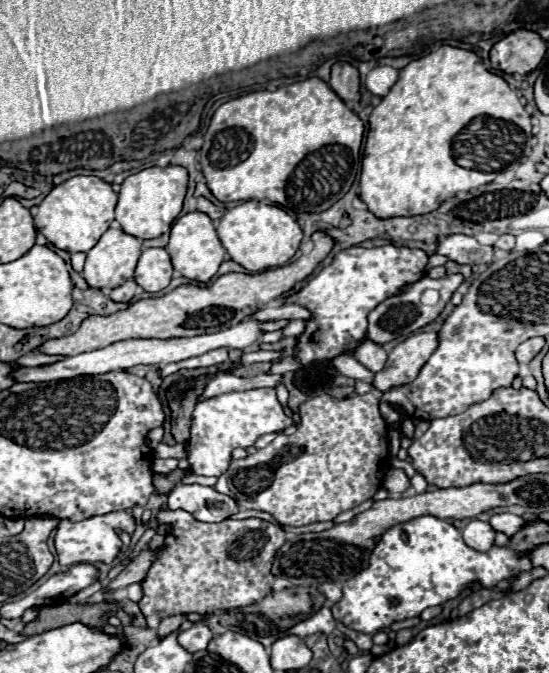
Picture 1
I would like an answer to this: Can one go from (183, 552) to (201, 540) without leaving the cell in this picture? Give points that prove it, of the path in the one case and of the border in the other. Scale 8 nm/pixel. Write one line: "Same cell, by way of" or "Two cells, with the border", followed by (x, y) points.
Same cell, by way of (188, 545)

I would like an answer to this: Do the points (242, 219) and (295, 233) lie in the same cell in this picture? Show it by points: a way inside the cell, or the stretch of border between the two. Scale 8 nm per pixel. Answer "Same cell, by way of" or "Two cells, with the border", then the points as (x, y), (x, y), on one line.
Same cell, by way of (252, 213), (264, 229)

